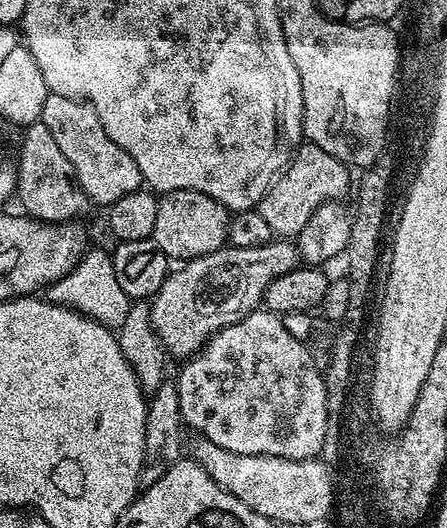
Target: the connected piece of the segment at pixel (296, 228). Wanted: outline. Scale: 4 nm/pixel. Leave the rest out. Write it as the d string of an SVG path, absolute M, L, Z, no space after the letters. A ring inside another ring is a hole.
M309 143L299 144L290 158L290 164L278 174L277 181L262 197L262 202L256 206L258 214L268 223L274 234L282 239L297 238L298 233L308 223L312 211L320 207L326 201L343 200L346 192L351 192L352 177L351 170L340 159L328 155L318 145Z

